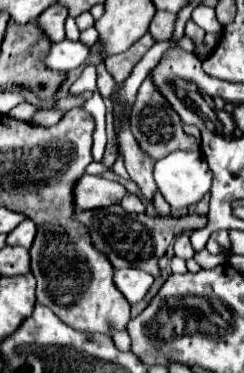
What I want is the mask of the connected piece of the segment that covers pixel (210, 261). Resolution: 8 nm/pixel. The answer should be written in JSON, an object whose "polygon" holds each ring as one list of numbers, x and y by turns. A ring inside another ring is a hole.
{"polygon":[[203,249,203,251,195,253,195,261,197,261,203,269,211,269,211,267,217,267,217,265,225,263,227,257,225,257,225,255,211,255,207,249]]}

